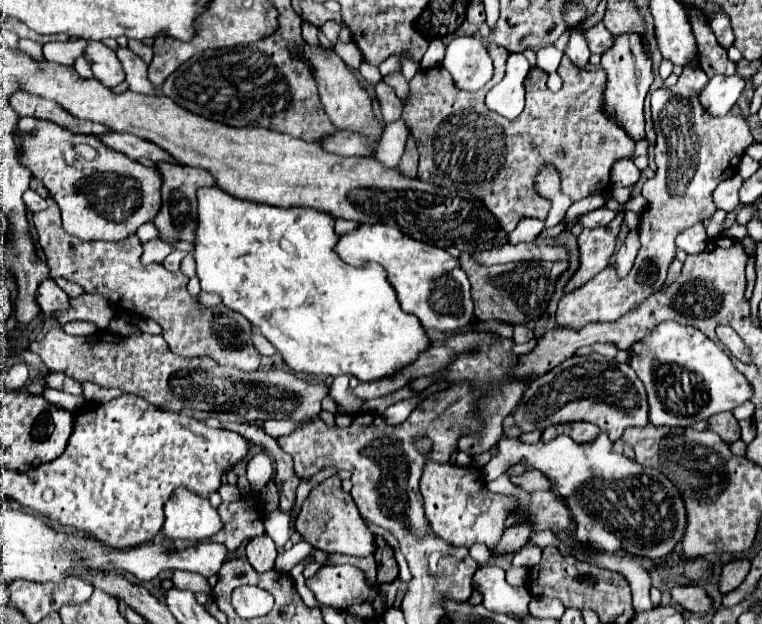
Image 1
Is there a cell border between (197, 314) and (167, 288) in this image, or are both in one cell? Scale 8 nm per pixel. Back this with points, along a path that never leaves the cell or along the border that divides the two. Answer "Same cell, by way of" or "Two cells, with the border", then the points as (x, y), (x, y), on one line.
Same cell, by way of (184, 296)

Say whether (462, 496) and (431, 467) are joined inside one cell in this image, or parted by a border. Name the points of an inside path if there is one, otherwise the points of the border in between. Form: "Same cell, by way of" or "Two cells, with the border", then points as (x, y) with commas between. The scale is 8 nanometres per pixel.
Same cell, by way of (446, 488)

